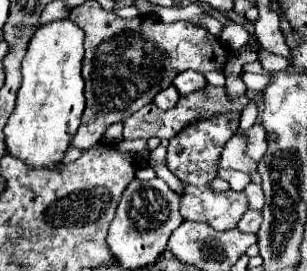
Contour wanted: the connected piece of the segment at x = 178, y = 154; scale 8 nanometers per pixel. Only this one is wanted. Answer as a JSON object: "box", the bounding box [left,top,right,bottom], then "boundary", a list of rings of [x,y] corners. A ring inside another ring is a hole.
{"box":[167,112,247,230],"boundary":[[[225,112],[225,114],[213,116],[209,120],[199,118],[195,122],[187,124],[179,134],[175,134],[169,140],[167,166],[185,184],[185,190],[181,192],[181,204],[179,204],[179,212],[185,220],[205,222],[215,230],[233,230],[237,226],[237,222],[241,220],[241,216],[245,214],[247,197],[244,192],[233,190],[213,192],[209,188],[209,182],[217,176],[223,146],[237,132],[237,128],[239,128],[239,114]]]}

